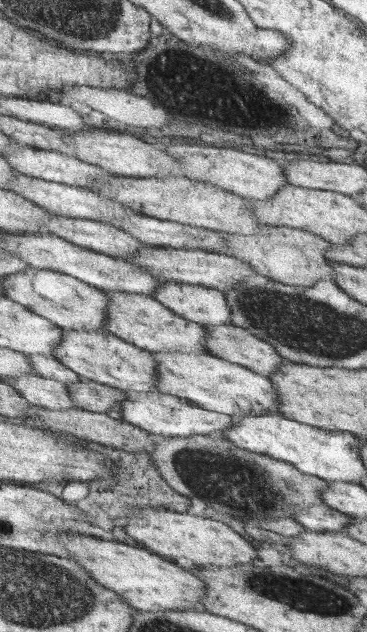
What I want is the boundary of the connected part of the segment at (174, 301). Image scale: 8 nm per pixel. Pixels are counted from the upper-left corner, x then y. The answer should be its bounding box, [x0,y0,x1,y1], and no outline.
[153,281,233,324]

